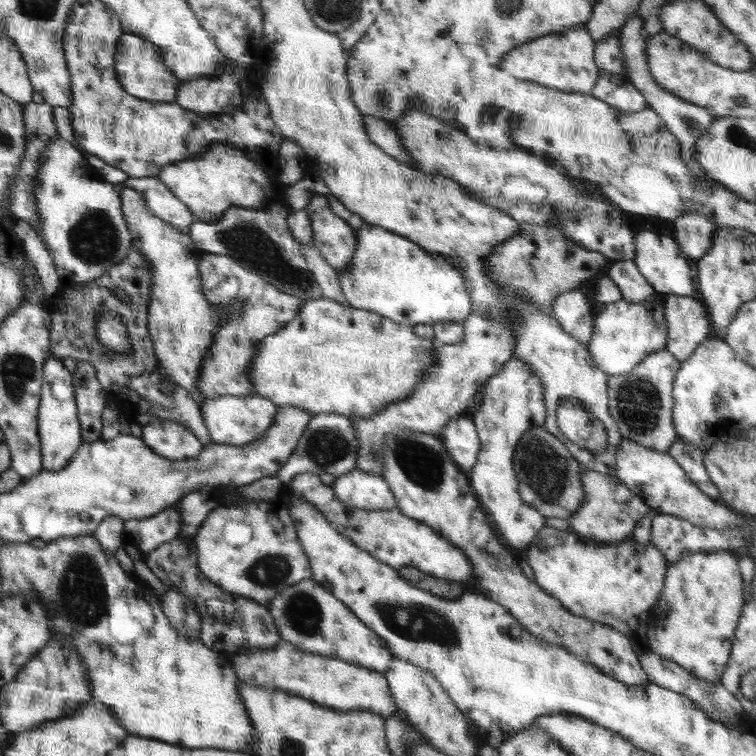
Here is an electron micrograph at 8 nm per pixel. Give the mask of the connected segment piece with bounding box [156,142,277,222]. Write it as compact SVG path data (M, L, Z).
M214 142L214 144L210 144L208 152L200 155L196 159L164 166L156 176L166 184L176 198L179 198L186 204L196 220L200 219L206 222L218 221L224 215L224 211L230 207L241 206L256 209L260 208L265 201L270 201L264 191L277 185L270 183L271 176L268 176L262 166L253 162L238 146L226 142Z

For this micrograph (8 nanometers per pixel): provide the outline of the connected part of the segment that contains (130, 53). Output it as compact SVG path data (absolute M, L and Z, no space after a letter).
M123 33L118 40L116 59L116 69L121 84L132 96L155 103L174 101L182 80L165 65L160 47L138 35Z

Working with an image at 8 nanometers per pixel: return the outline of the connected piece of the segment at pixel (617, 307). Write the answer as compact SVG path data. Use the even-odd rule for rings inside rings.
M655 292L653 299L633 303L623 298L605 304L593 319L592 338L586 344L594 363L606 375L630 373L646 356L665 348L668 325L664 320L664 300L667 294Z

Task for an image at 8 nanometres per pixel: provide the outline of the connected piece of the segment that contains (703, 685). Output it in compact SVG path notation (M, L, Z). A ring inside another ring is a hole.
M653 651L644 652L644 654L638 654L637 656L640 665L642 665L642 669L644 669L648 675L649 682L687 696L690 700L697 703L699 708L711 719L724 723L728 721L738 722L743 712L742 704L740 704L740 701L738 701L738 698L736 698L735 695L722 686L722 683L698 679L697 676L692 675L692 673L688 672L685 668L682 668L679 664L676 664L673 660L665 659Z

